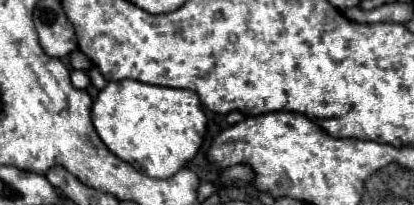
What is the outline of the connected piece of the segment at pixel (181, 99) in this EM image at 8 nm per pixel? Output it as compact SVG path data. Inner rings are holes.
M137 80L109 82L95 98L91 118L105 146L151 178L173 176L197 154L207 130L207 116L195 92L153 86Z

